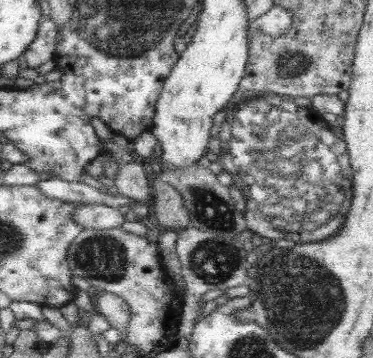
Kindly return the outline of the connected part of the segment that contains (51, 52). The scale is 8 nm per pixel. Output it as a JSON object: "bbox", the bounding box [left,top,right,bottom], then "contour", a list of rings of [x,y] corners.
{"bbox":[25,16,60,69],"contour":[[[44,16],[38,34],[25,54],[25,61],[34,69],[48,60],[55,60],[58,53],[60,30],[54,20]]]}

